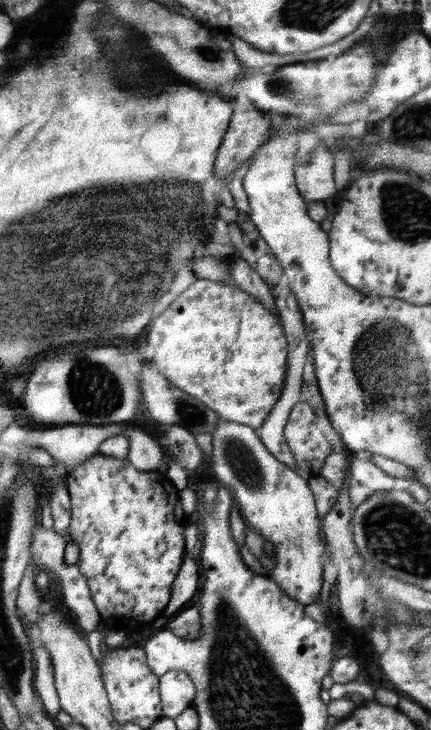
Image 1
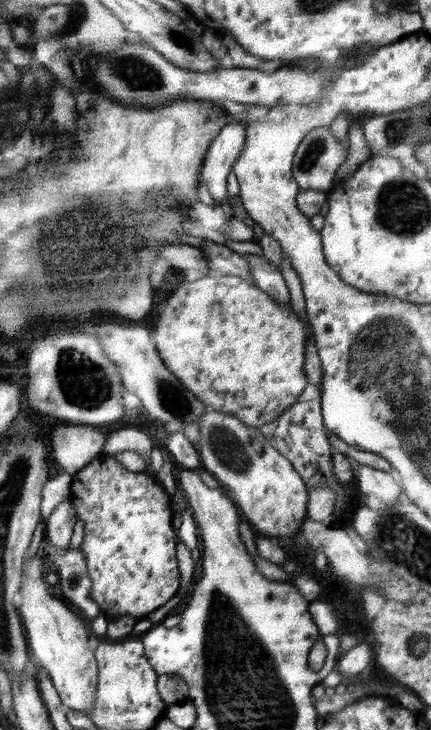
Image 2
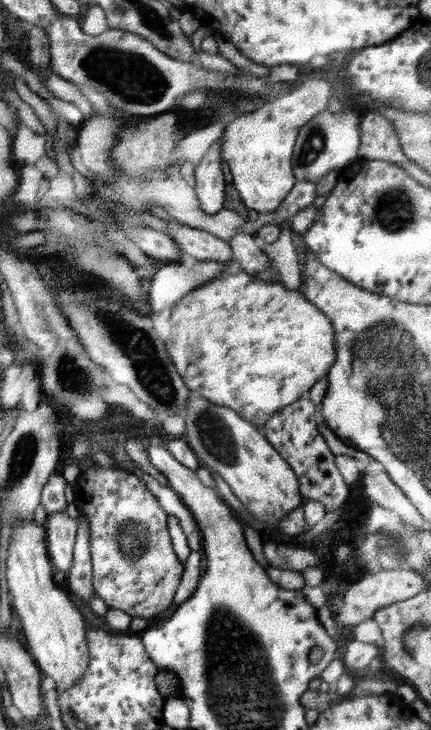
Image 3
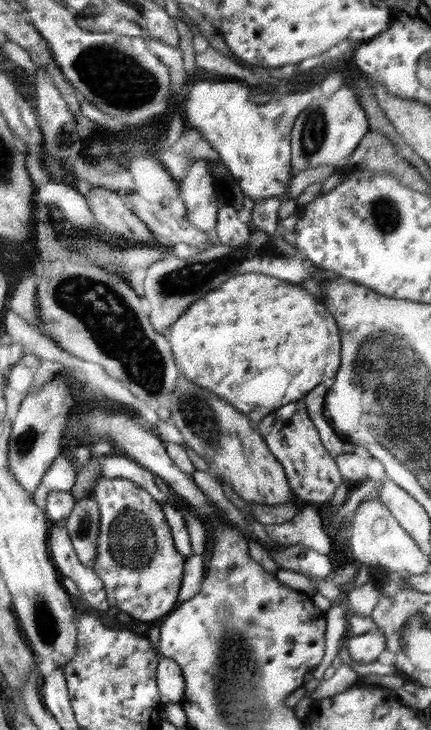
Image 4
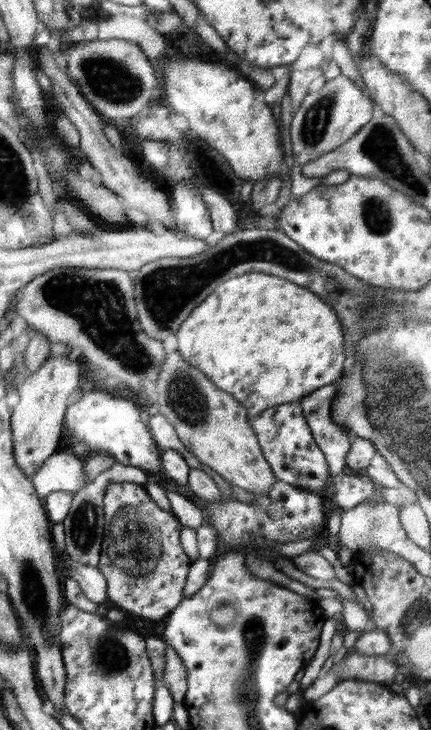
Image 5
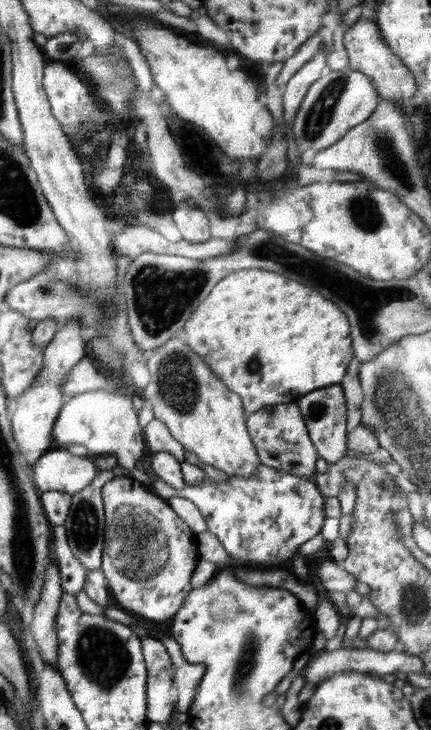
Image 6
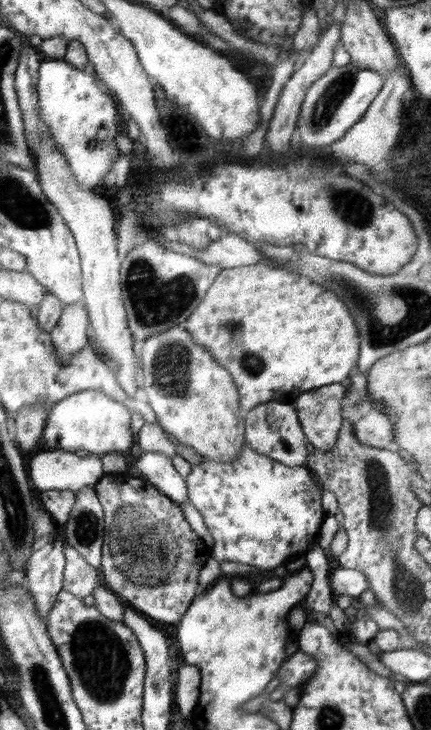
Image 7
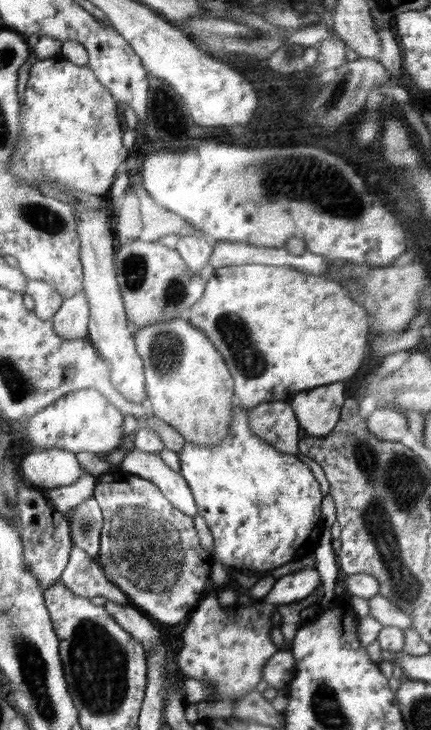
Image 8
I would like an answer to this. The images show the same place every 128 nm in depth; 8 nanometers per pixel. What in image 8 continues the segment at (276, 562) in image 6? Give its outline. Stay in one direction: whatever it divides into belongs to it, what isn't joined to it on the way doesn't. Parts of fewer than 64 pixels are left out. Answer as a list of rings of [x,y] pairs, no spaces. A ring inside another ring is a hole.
[[[235,402],[228,433],[216,445],[198,445],[185,441],[178,452],[180,474],[192,491],[198,514],[204,518],[214,539],[212,561],[218,560],[225,568],[236,571],[254,571],[266,574],[297,559],[313,553],[323,532],[320,504],[323,494],[310,466],[295,454],[278,451],[260,439],[250,429],[250,409]]]

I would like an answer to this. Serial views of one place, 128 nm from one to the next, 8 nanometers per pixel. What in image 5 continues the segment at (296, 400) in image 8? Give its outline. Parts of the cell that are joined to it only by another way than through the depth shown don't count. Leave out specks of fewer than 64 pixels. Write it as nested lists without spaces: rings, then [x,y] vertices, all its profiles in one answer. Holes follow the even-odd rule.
[[[337,384],[321,386],[299,401],[312,436],[324,453],[331,477],[346,471],[346,456],[350,450],[348,431],[332,419],[332,400],[338,392],[336,388]]]

